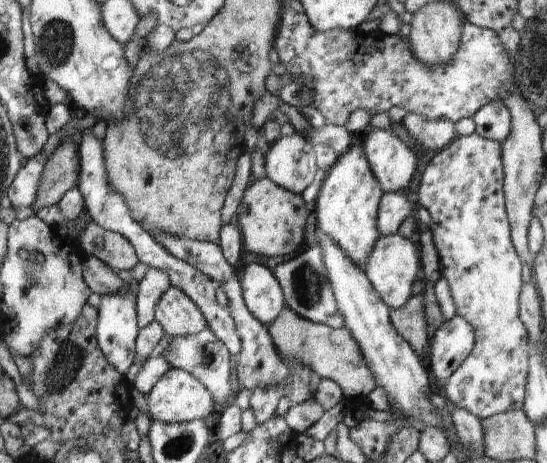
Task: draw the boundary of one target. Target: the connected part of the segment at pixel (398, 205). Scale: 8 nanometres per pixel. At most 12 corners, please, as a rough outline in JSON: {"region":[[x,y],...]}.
{"region":[[405,192],[384,193],[377,208],[380,235],[398,232],[413,214]]}

